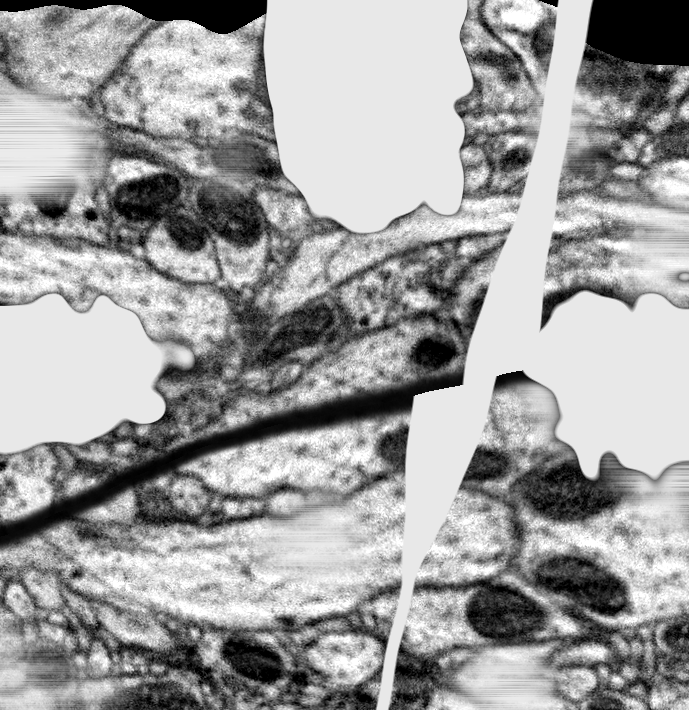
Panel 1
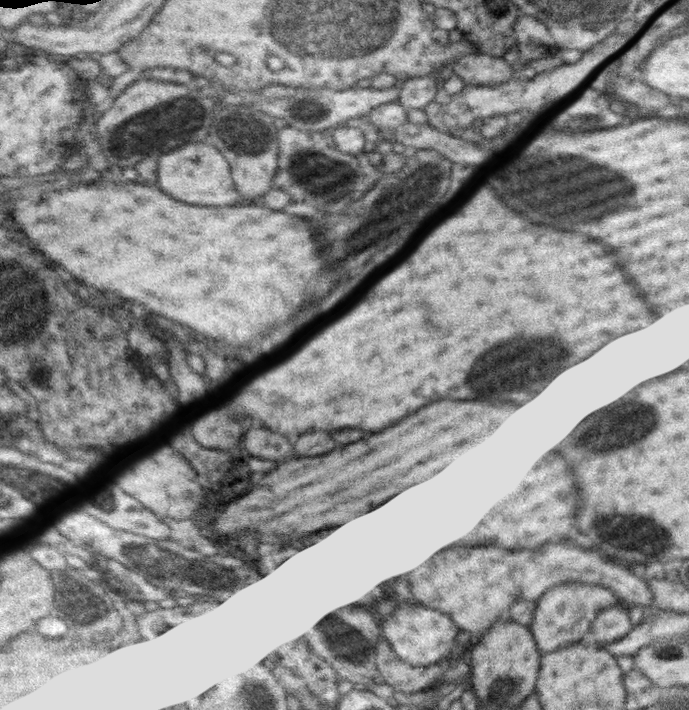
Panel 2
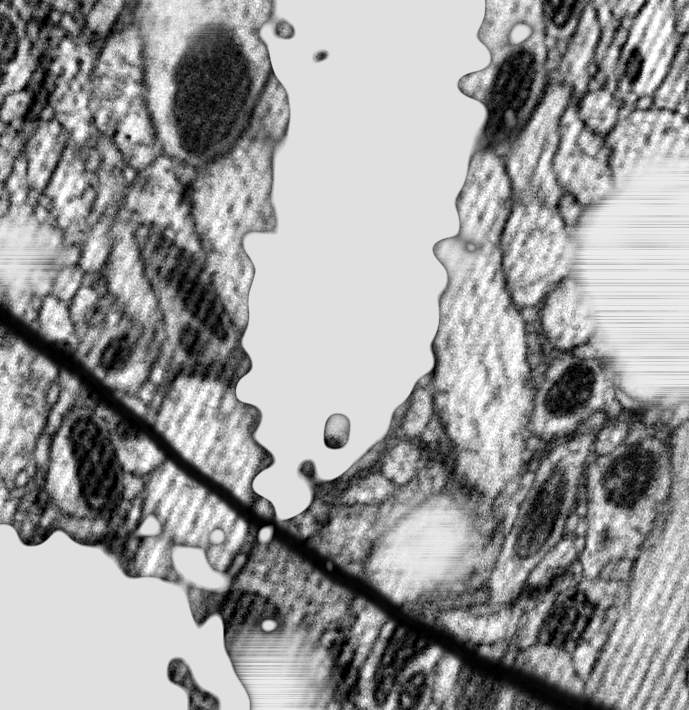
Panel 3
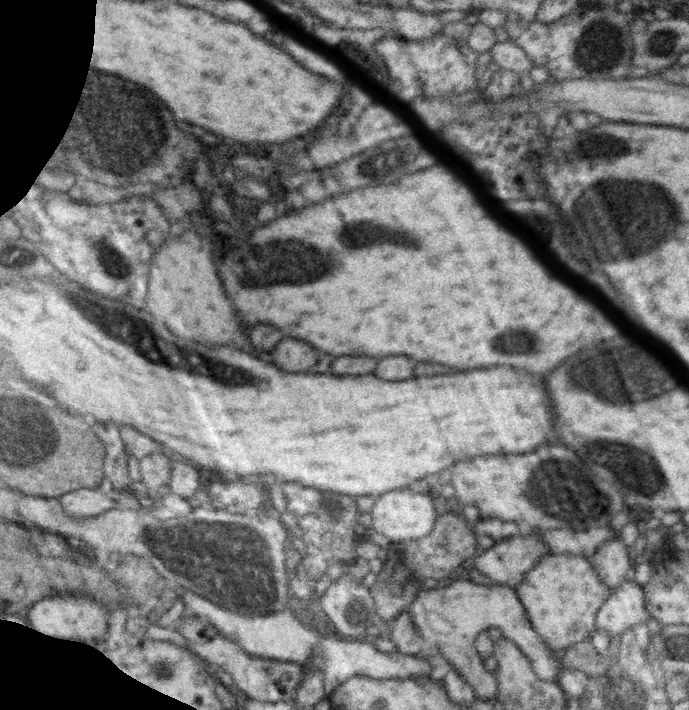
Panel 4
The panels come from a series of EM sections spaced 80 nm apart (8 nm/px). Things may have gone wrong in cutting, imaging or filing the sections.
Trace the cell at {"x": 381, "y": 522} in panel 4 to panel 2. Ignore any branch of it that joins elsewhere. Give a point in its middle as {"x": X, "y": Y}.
{"x": 419, "y": 636}

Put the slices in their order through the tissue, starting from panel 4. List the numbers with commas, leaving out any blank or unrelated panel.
4, 1, 3, 2

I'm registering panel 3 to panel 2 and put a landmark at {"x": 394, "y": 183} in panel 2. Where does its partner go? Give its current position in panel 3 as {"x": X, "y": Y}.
{"x": 148, "y": 271}

